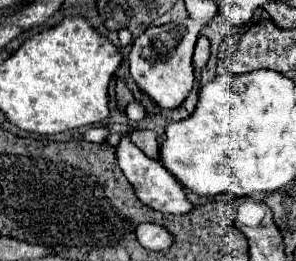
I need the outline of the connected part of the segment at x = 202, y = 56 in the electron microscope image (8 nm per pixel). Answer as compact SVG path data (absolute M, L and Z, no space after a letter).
M202 35L202 37L198 37L198 41L196 41L196 49L194 49L194 67L196 67L196 69L204 69L208 57L210 57L210 41L208 41L208 37Z

